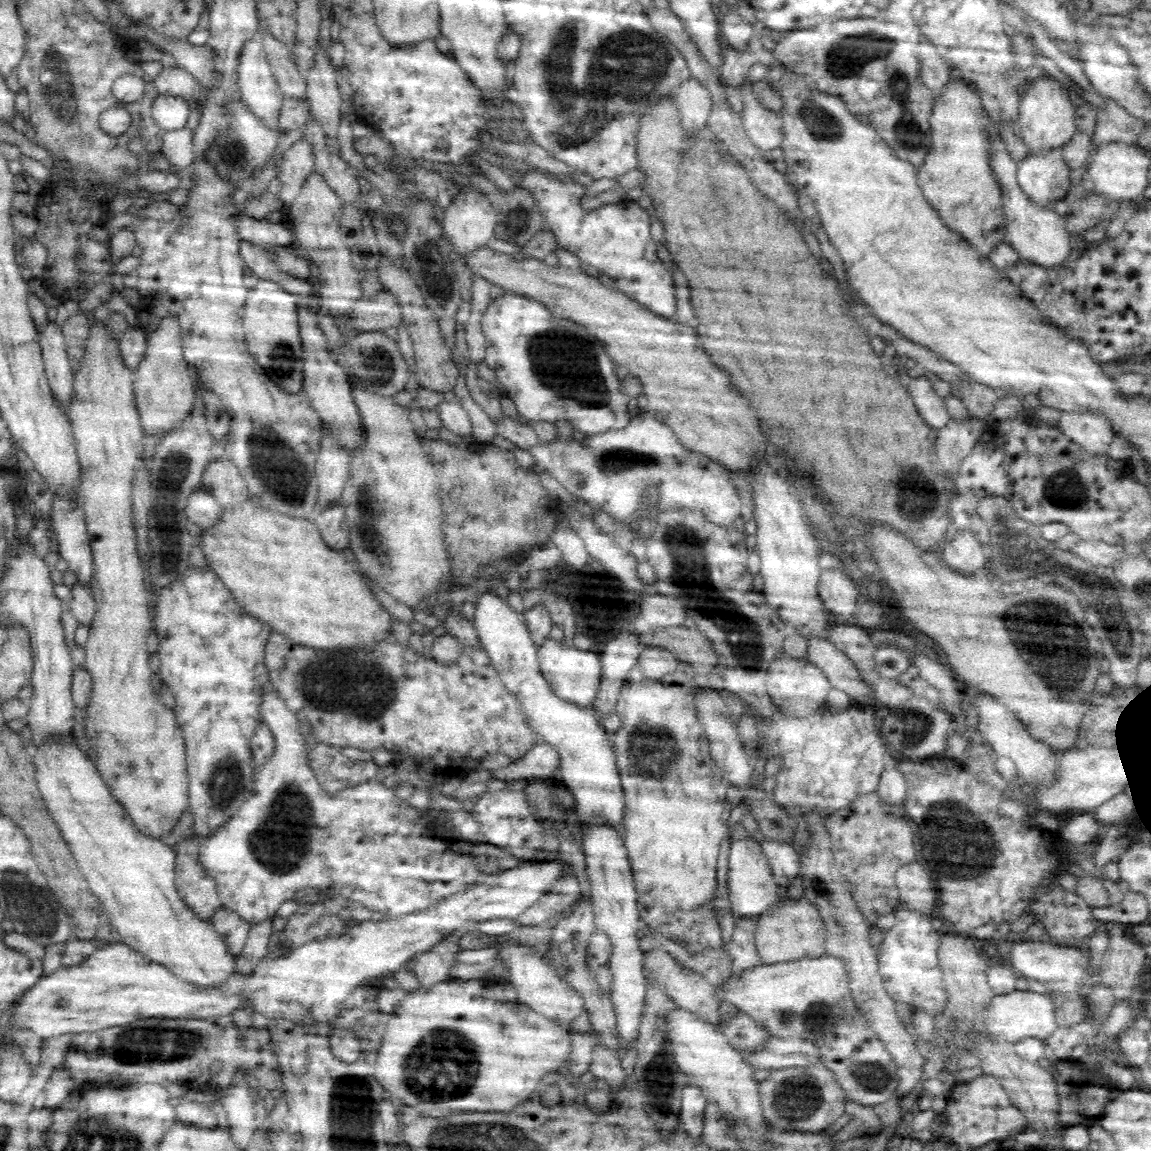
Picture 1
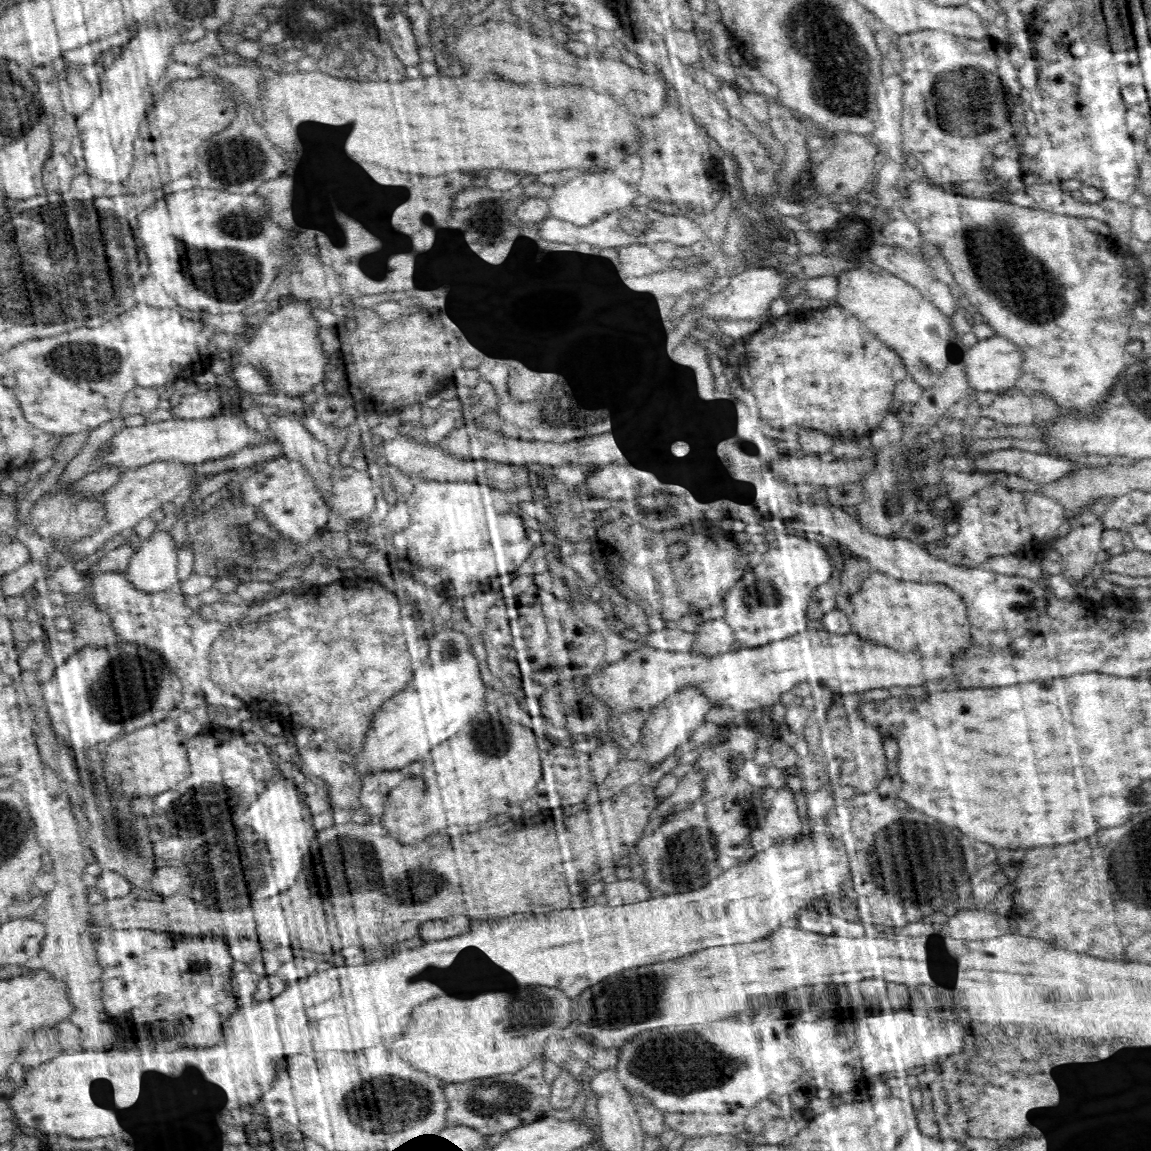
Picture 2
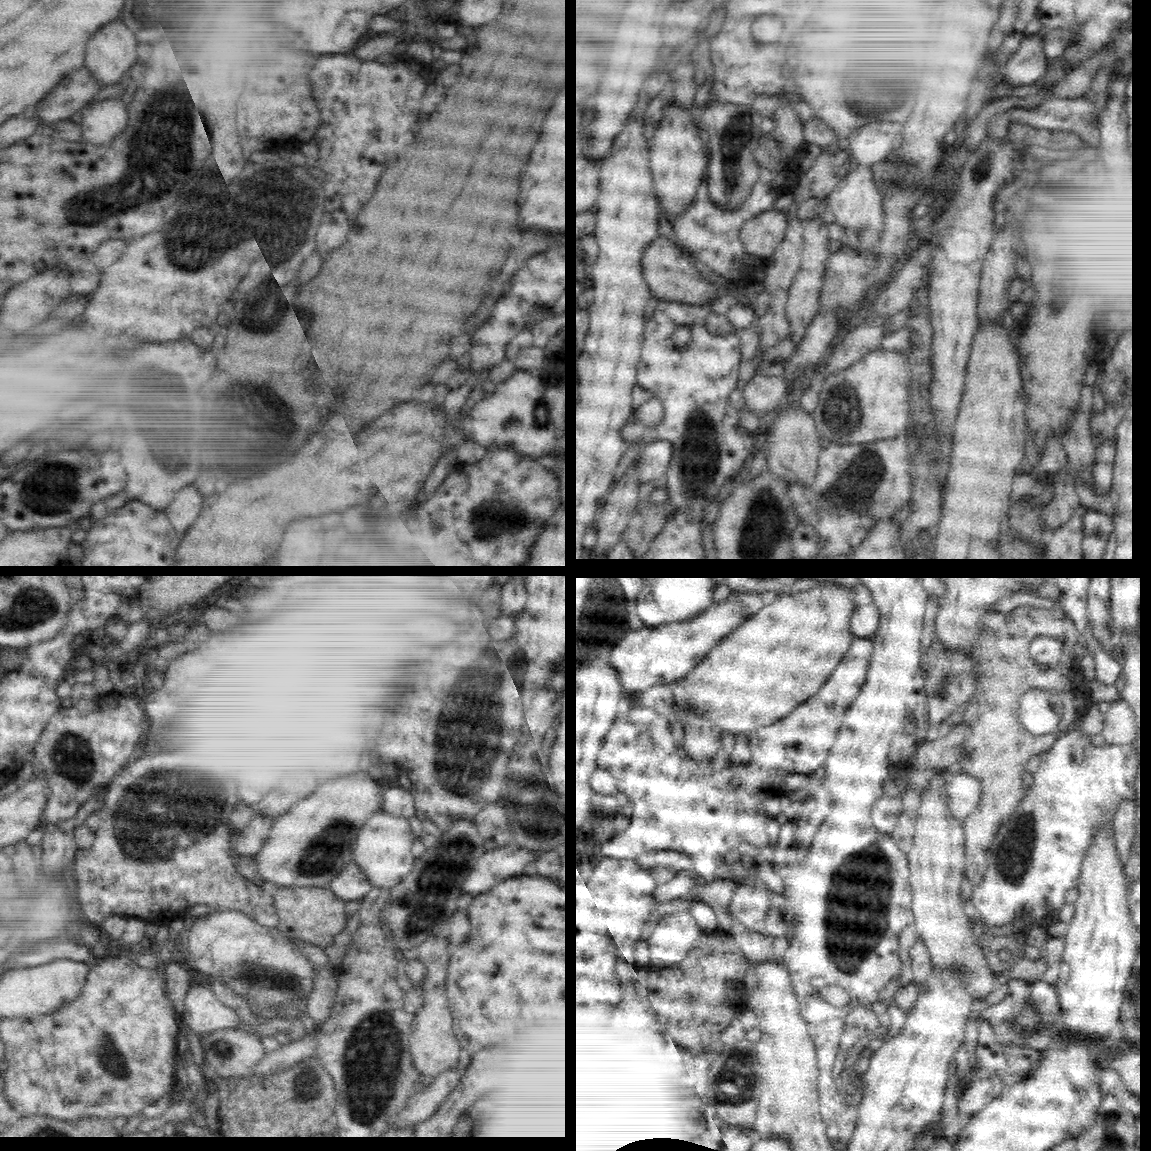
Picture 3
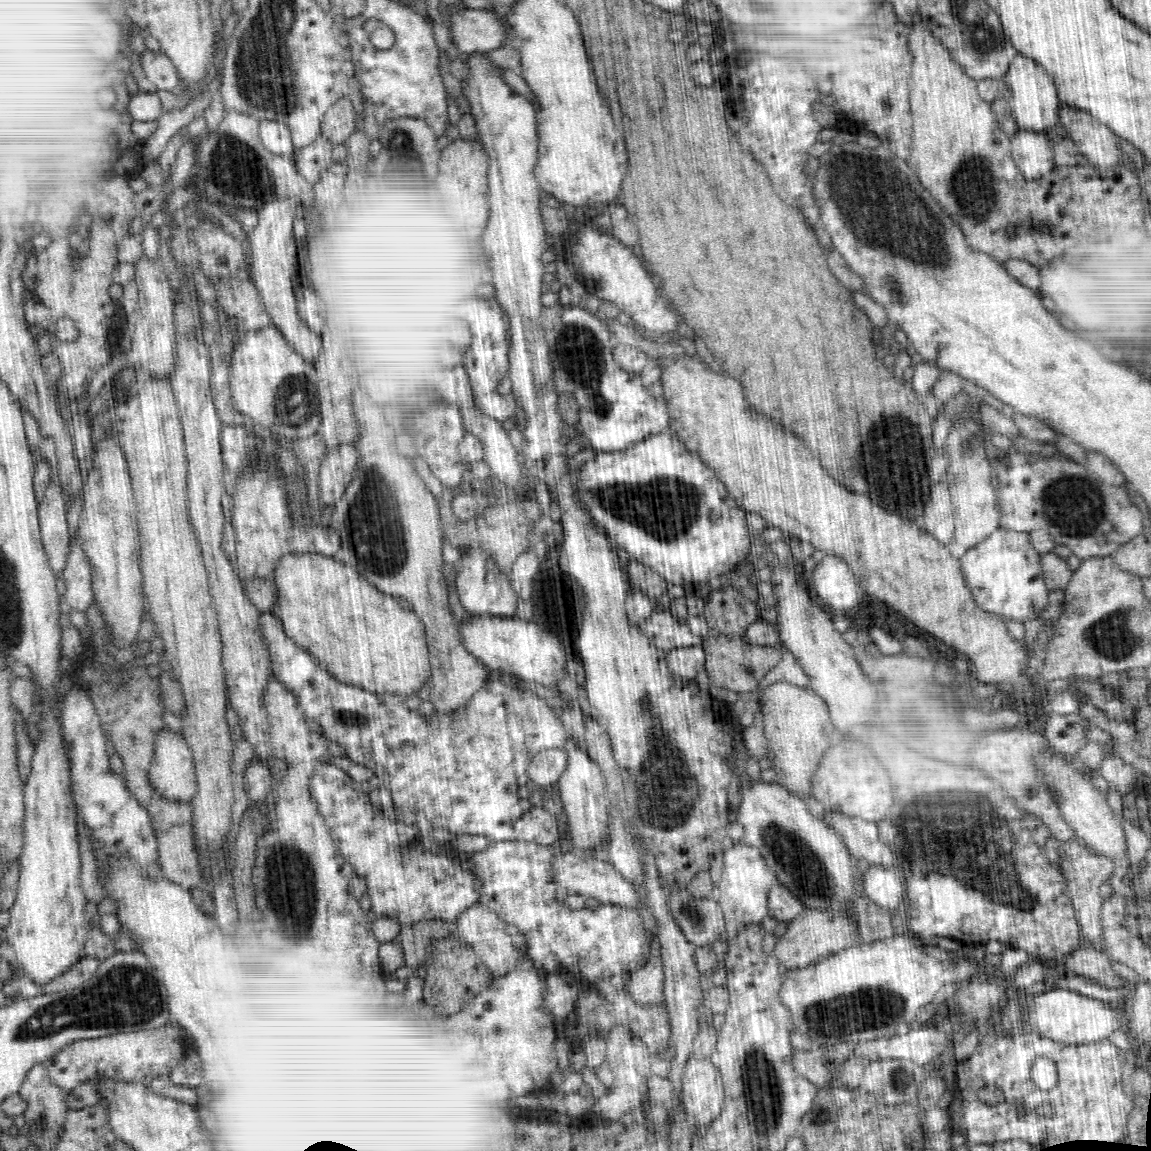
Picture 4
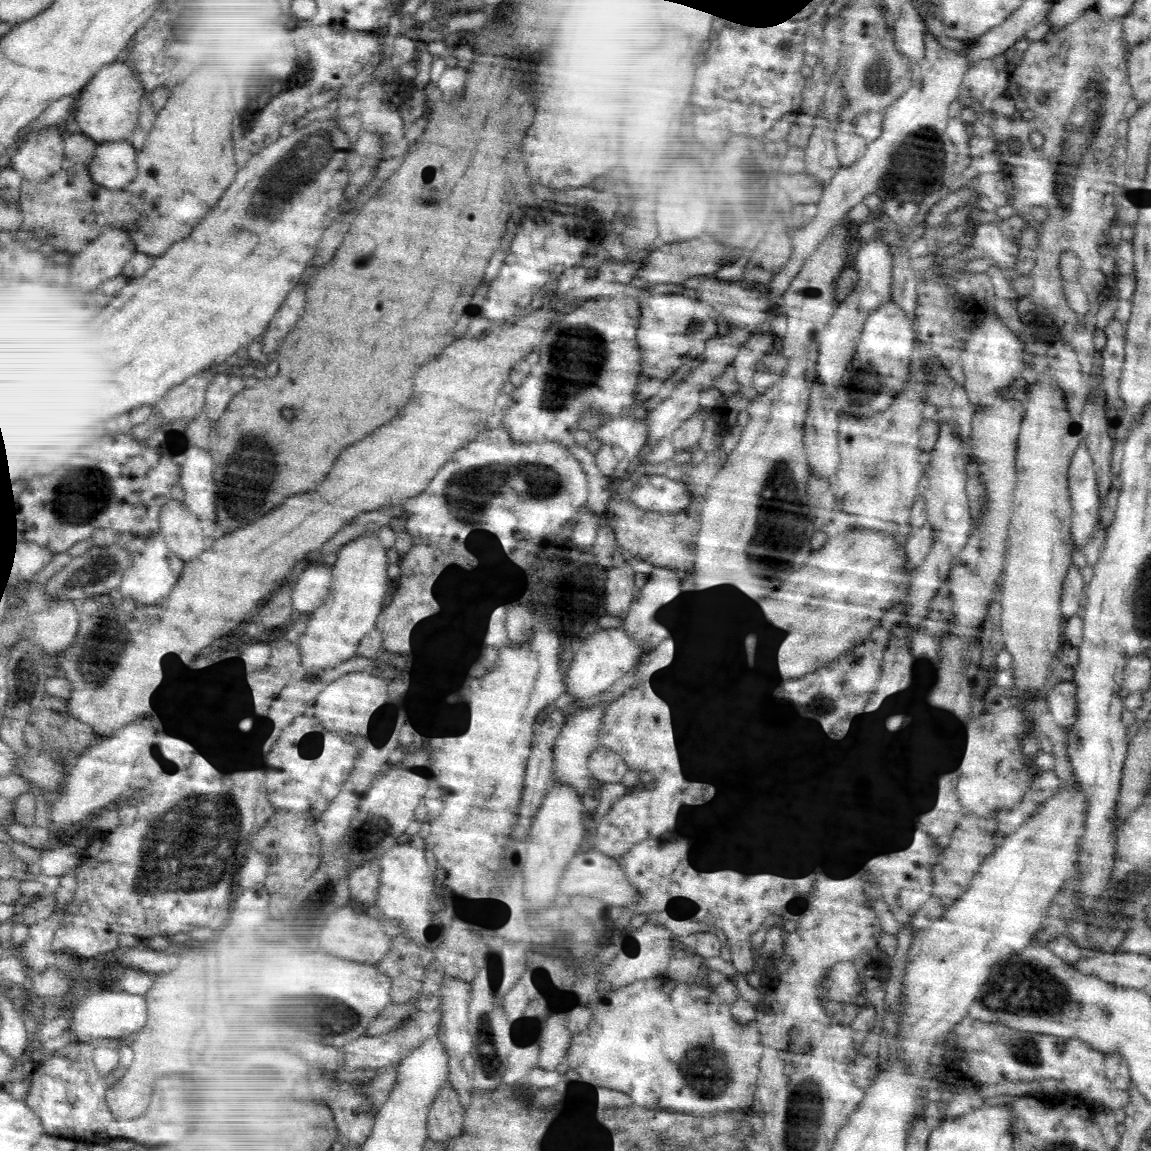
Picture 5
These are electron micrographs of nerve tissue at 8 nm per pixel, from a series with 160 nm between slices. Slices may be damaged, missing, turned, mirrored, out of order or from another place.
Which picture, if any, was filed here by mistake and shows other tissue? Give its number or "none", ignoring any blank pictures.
2

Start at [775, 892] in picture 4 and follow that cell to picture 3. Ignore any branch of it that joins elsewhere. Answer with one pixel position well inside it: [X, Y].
[349, 885]

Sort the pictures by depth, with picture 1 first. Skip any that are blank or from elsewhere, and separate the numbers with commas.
1, 5, 4, 3

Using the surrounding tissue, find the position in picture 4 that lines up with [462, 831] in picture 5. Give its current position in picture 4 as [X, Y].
[688, 831]

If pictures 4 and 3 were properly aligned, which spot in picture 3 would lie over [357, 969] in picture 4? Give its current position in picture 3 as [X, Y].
[790, 987]

